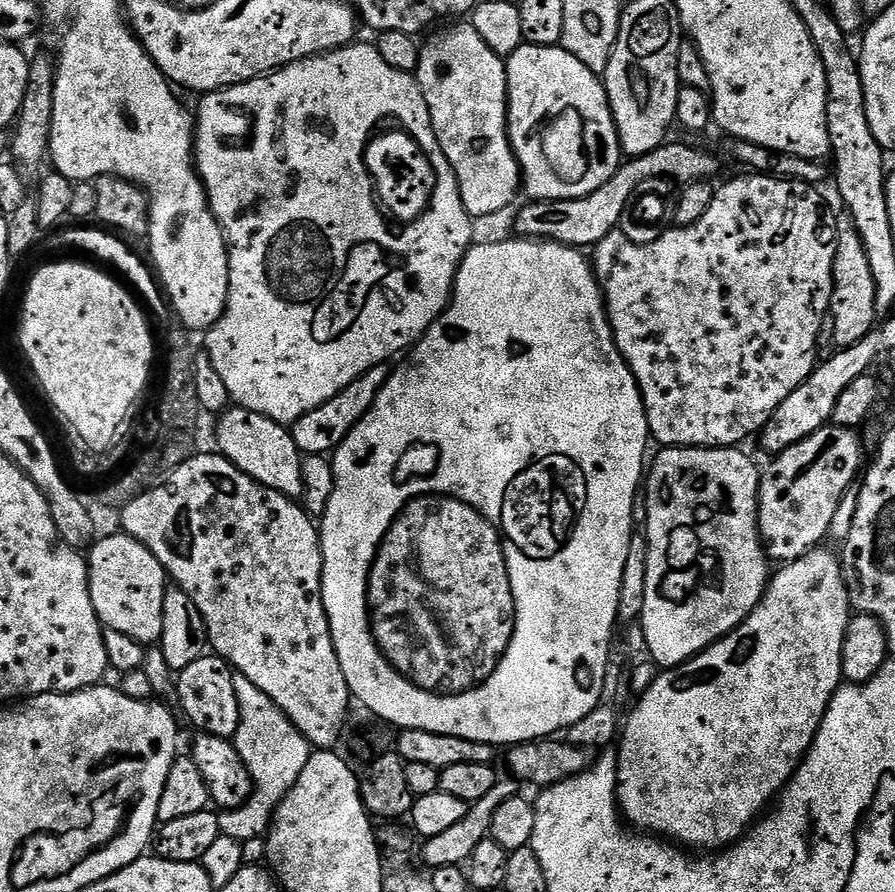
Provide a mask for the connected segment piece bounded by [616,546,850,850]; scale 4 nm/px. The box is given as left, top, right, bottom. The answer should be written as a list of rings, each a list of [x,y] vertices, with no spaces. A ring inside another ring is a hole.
[[[824,546],[814,548],[802,559],[785,563],[781,567],[784,569],[769,579],[764,597],[760,599],[756,609],[732,633],[723,636],[706,651],[693,656],[684,664],[661,671],[656,681],[645,692],[639,693],[637,700],[640,701],[637,702],[636,709],[629,714],[628,721],[626,719],[623,721],[622,735],[618,740],[620,752],[618,751],[616,762],[616,802],[620,806],[623,819],[629,825],[645,833],[667,838],[688,850],[696,850],[692,848],[723,850],[743,840],[749,829],[761,819],[765,809],[792,781],[796,769],[812,749],[812,743],[818,734],[832,695],[842,684],[842,642],[846,638],[846,626],[850,619],[848,588],[844,584],[841,557],[837,553],[835,556],[834,553],[827,552],[826,549]]]

